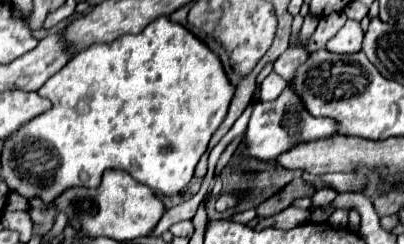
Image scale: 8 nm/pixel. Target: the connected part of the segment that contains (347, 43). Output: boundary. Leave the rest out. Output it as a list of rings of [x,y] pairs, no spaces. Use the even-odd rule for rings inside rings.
[[[347,20],[345,26],[327,42],[327,50],[335,54],[353,54],[361,50],[363,30],[357,20]]]

